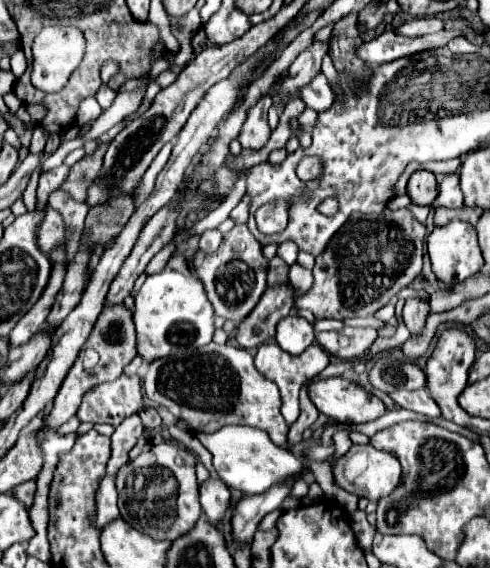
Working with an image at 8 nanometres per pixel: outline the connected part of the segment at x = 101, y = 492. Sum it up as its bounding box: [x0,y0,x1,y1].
[91,477,117,529]

